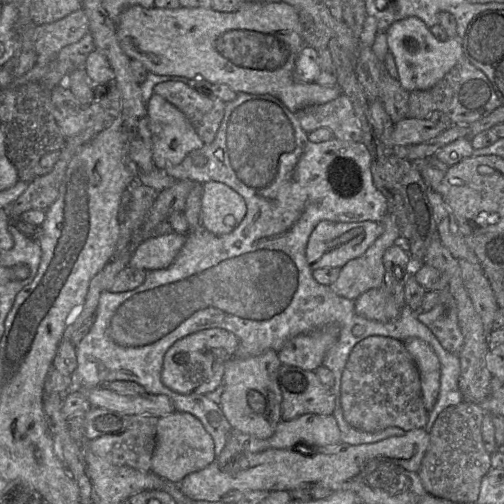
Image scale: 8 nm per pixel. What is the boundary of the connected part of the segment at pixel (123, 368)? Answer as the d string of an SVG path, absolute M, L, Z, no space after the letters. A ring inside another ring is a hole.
M238 93L237 97L225 104L224 116L220 127L217 131L214 141L210 144L205 144L202 148L191 151L183 161L173 167L161 170L155 168L148 173L139 173L137 181L143 185L149 186L157 191L157 193L173 186L177 180L188 180L191 182L206 183L209 181L221 182L232 188L238 194L240 194L246 203L247 211L243 220L239 225L230 233L224 235L215 235L208 231L203 226L195 230L189 230L186 234L186 241L178 253L177 257L173 263L164 269L151 270L146 272L146 277L144 282L135 288L134 290L113 293L110 291L104 291L99 298L98 306L95 312L94 322L85 337L75 346L76 358L77 358L77 368L74 372L75 386L82 390L89 390L96 387L101 387L107 383L113 381L133 381L141 385L148 394L154 395L166 395L172 402L175 402L174 391L166 387L161 380L161 373L163 369L164 356L169 348L179 339L188 336L190 334L196 333L201 330L210 328L222 328L231 333L233 333L239 339L239 346L235 352L236 358L245 359L254 356L258 356L268 350L274 350L279 352L283 346L292 338L312 332L318 328L321 328L328 324L337 324L340 328L340 334L336 342L327 351L323 365L329 368L334 375L334 385L332 391L335 396L336 407L333 416L336 418L339 429L341 431L341 442L351 445L366 444L378 442L380 440L392 437L392 436L402 436L406 433L405 430L398 427L389 427L381 432L369 433L357 430L347 423L344 419L343 411L340 403L341 395L341 379L344 368L348 361L349 355L354 348L354 346L369 336L386 336L404 342L406 339L415 337L419 338L426 343L428 343L434 350L439 358L441 365L441 378L440 378L440 394L436 401L434 407L429 411L429 419L426 425L426 429L430 432L437 416L448 406L460 403L463 398L458 386L458 380L460 375L460 361L458 355L455 355L447 351L439 342L437 337L432 333L432 331L417 318L417 312L412 310L409 306L404 305L399 316L388 322L381 322L375 320L369 320L362 316L359 316L355 312L354 300L347 299L337 295L330 286L322 285L318 283L313 277L313 269L309 266L306 259L306 247L309 237L316 227L316 225L322 220L330 220L334 222L363 222L363 221L374 221L382 222L385 215L388 213L387 199L380 192L373 182L373 176L371 171L371 155L362 142L348 142L332 138L325 142L313 143L308 139L308 133L303 130L296 113L291 112L278 98L271 96L269 94L248 94L248 93ZM198 156L204 156L207 158L207 163L204 166L197 166L194 163L194 159Z

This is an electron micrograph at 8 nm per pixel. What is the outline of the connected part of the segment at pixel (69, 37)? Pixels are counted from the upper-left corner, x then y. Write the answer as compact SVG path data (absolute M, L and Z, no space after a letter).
M83 9L53 22L32 27L32 42L37 53L37 66L45 66L66 46L77 43L89 32L89 21Z

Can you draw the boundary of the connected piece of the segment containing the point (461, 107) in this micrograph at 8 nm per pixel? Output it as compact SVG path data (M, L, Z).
M463 58L430 89L409 92L406 118L428 119L431 113L440 111L449 117L452 124L470 125L501 105L488 77Z

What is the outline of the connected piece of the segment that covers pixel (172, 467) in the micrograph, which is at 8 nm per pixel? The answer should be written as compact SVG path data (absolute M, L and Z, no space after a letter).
M175 411L159 418L157 442L151 467L155 474L164 480L180 483L187 475L206 468L215 459L214 440L194 415Z

